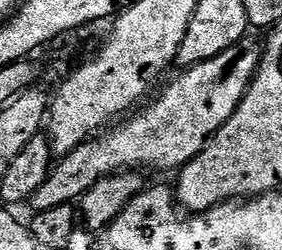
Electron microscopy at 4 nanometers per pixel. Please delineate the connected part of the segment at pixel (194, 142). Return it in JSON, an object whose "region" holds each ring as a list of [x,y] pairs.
{"region":[[[247,38],[224,50],[216,58],[185,69],[139,116],[131,115],[123,128],[108,136],[99,135],[61,157],[50,170],[50,177],[29,200],[35,213],[81,201],[84,193],[105,176],[142,168],[180,170],[204,150],[204,146],[236,114],[244,94],[262,65],[263,41]]]}

